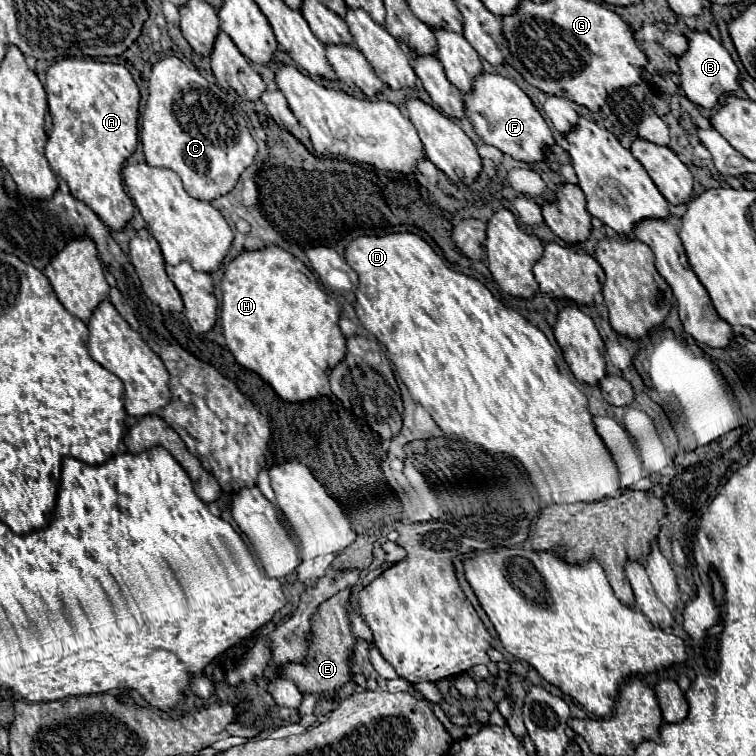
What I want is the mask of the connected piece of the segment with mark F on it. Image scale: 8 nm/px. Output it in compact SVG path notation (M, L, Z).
M479 74L471 84L471 90L463 94L463 102L467 118L485 144L499 148L503 154L515 160L543 160L543 148L553 142L551 130L529 100L529 96L515 82L499 74Z

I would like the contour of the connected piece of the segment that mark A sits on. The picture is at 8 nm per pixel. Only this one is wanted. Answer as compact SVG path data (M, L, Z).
M63 58L47 68L45 90L53 118L53 132L45 146L51 168L69 184L71 194L85 202L111 230L123 228L135 212L123 190L121 168L137 146L137 84L121 64Z

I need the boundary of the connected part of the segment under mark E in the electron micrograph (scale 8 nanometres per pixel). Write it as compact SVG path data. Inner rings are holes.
M349 590L335 594L333 598L329 598L327 602L323 602L317 608L317 614L313 616L313 634L311 634L309 654L307 654L305 662L289 664L283 668L283 676L293 680L303 694L323 694L325 696L333 690L339 690L345 682L351 680L349 664L351 664L355 638L351 634L347 610L343 606L343 602L347 602L345 598L349 598Z

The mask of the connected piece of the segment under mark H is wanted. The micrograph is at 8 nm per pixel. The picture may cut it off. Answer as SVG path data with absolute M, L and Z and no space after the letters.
M279 246L245 250L225 266L221 292L223 336L241 366L257 372L287 402L303 402L329 394L329 372L345 354L345 336L337 326L339 304L327 296L313 272L299 258Z

